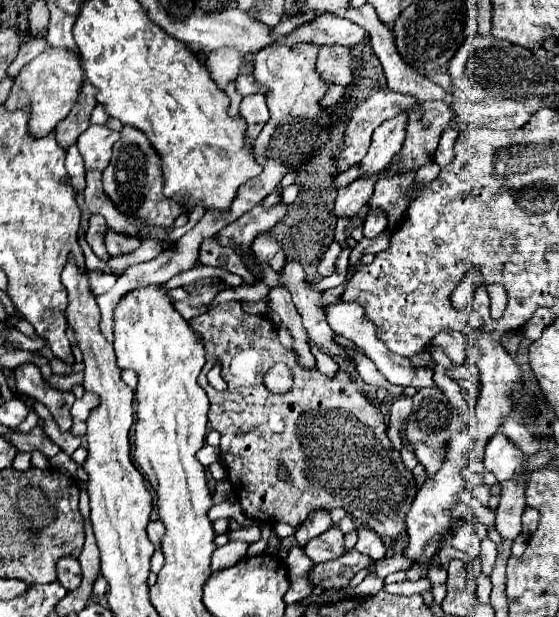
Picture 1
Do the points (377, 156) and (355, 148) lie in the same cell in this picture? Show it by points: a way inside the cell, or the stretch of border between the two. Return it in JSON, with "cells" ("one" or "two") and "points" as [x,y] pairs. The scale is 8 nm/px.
{"cells":"two","points":[[361,162],[371,146],[371,137],[374,130],[382,122],[396,117],[396,114],[412,107]]}

